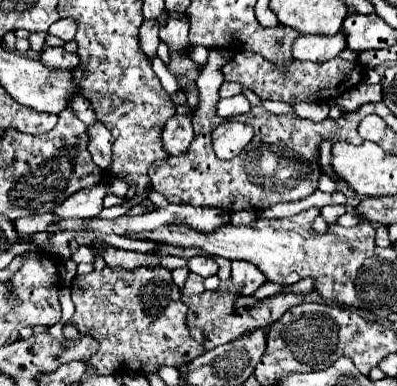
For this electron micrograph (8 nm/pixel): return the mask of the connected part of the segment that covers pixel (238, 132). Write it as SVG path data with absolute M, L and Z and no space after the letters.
M228 120L214 130L214 136L212 136L214 152L218 158L230 160L246 148L246 144L252 140L253 136L254 130L250 124L244 124L238 120Z

